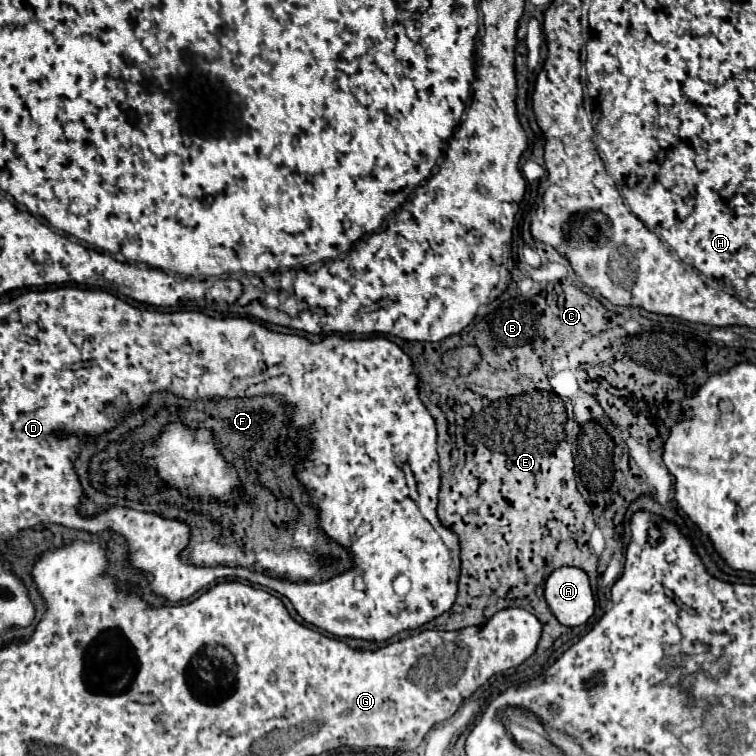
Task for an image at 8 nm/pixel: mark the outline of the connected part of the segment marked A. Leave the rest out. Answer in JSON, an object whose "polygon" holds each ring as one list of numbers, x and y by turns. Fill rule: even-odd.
{"polygon":[[578,567,556,569,546,579,544,595,556,619,566,627,586,623,596,607,588,575]]}

